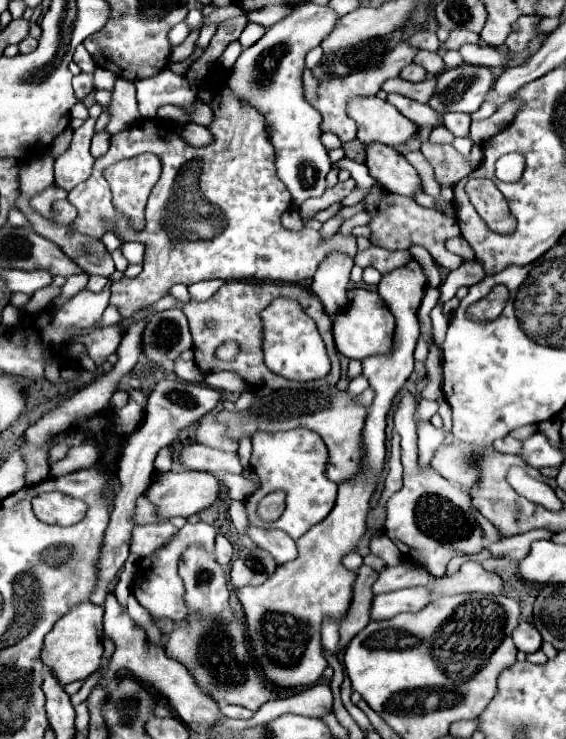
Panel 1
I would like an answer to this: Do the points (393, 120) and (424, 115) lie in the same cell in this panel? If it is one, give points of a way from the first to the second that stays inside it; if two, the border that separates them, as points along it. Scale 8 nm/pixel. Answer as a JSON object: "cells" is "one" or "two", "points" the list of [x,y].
{"cells":"two","points":[[386,100],[392,106],[395,106],[400,114],[408,117],[421,129]]}

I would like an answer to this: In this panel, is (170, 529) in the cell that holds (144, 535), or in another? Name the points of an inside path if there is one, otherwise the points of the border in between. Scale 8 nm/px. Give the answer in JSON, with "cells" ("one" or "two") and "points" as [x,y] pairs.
{"cells":"one","points":[[155,530]]}

